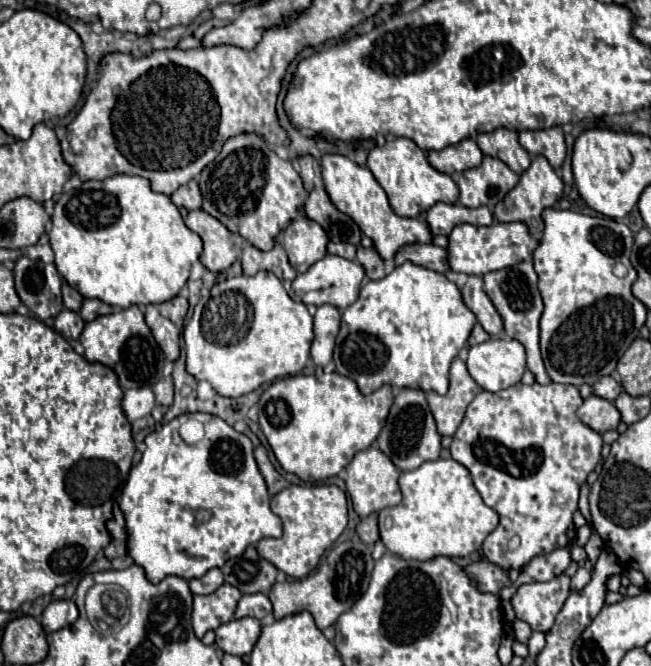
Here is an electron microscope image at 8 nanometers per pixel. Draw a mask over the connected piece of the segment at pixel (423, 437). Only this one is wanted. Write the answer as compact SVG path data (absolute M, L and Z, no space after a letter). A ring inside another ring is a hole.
M403 388L391 406L391 412L387 416L387 424L383 426L379 438L377 438L379 450L387 454L393 464L399 470L415 470L423 462L437 460L441 452L441 436L437 432L433 414L427 406L427 398L423 390L413 390L413 388Z

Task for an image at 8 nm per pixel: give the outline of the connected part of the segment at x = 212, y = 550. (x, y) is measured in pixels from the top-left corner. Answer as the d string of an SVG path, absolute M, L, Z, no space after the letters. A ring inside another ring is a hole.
M183 414L169 424L155 428L145 438L147 450L137 466L131 468L129 480L123 488L119 508L125 516L129 534L129 556L135 564L143 566L147 578L157 584L165 576L175 574L185 580L201 578L211 568L221 568L229 558L241 556L247 546L257 544L261 538L279 538L283 532L281 518L269 508L269 494L265 480L253 458L251 440L233 430L225 420L213 414ZM183 420L201 420L205 424L205 436L197 444L185 444L179 436Z

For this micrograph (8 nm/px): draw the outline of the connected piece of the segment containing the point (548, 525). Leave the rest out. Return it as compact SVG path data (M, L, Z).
M537 382L533 386L515 384L509 388L507 398L503 392L493 394L483 390L469 404L461 426L453 434L453 444L449 448L451 456L471 472L483 502L499 514L499 524L485 538L481 554L505 570L521 570L533 556L553 552L575 540L573 512L577 510L579 488L597 466L603 446L601 434L593 432L577 418L575 412L581 402L583 398L579 396L577 386L557 382L547 386Z

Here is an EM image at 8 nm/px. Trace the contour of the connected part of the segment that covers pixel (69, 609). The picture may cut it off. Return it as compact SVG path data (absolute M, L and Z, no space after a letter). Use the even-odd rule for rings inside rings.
M55 600L45 608L41 616L41 626L45 628L45 632L55 632L73 624L77 616L79 612L73 600Z

